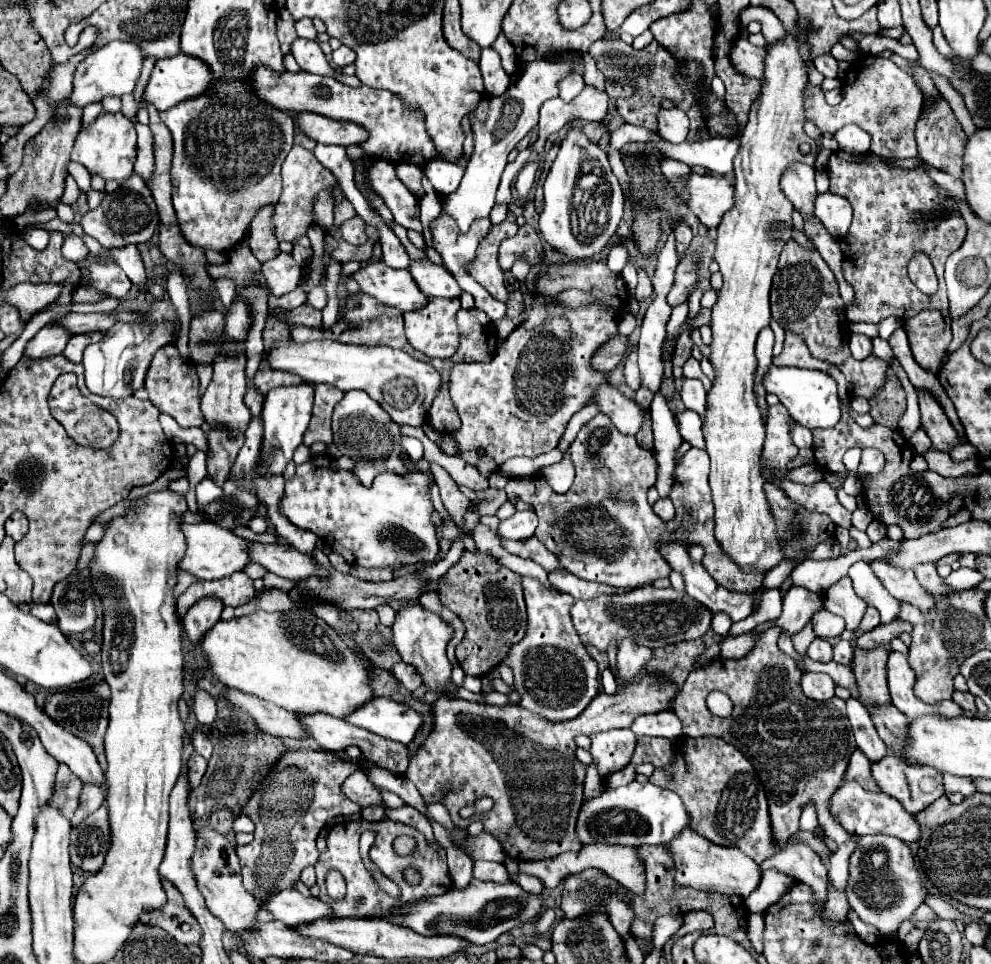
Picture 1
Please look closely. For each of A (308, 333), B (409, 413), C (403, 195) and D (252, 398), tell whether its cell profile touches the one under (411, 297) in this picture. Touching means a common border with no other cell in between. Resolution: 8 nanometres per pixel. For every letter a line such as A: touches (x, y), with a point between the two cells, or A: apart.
A: apart
B: apart
C: apart
D: apart

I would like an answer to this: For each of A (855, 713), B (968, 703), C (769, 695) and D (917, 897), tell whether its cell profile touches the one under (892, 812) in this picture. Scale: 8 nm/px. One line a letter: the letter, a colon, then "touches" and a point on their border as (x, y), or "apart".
A: apart
B: apart
C: touches (834, 817)
D: touches (884, 834)

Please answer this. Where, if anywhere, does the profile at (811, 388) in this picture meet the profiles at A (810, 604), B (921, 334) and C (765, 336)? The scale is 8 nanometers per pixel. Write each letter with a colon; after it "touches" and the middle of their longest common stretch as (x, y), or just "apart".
A: apart
B: apart
C: touches (763, 379)

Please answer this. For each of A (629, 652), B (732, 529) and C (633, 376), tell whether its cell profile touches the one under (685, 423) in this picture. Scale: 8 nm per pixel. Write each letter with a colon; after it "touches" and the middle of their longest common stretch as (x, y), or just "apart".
A: apart
B: touches (704, 437)
C: apart

